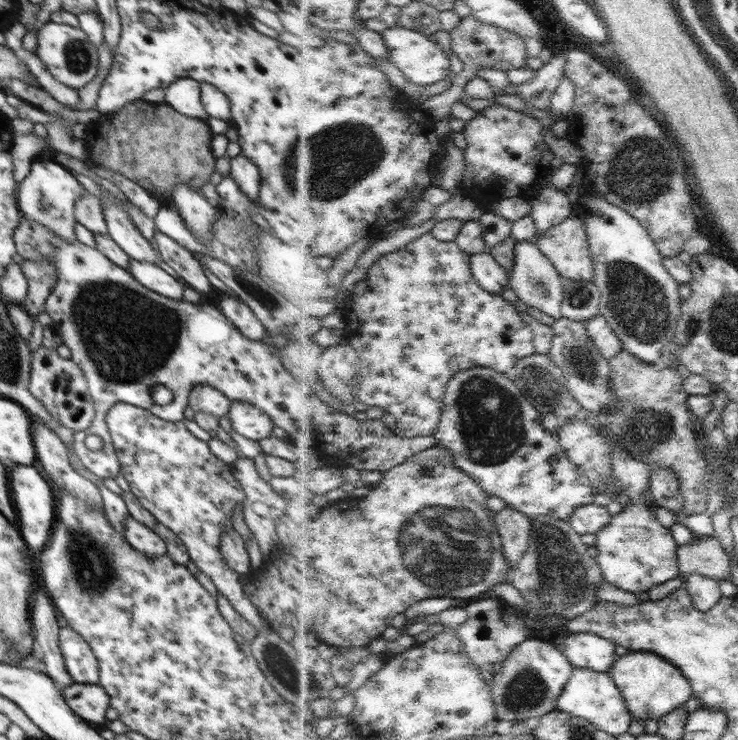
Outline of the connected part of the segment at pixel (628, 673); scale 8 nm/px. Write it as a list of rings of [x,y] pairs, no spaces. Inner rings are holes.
[[[630,651],[625,656],[618,656],[610,673],[626,698],[630,711],[645,723],[652,717],[662,718],[673,713],[695,696],[693,682],[684,669],[656,651]]]

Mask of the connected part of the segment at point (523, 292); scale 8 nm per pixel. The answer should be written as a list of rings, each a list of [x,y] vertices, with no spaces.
[[[518,240],[517,265],[511,274],[511,284],[512,289],[518,294],[519,300],[542,309],[555,319],[564,317],[563,304],[566,289],[563,277],[552,259],[539,247],[538,240]]]

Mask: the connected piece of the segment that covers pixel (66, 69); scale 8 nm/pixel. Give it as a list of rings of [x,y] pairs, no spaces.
[[[49,20],[38,29],[37,33],[38,48],[36,54],[52,78],[71,89],[78,90],[78,88],[86,86],[98,74],[98,49],[80,27],[72,27],[68,24],[59,24]]]

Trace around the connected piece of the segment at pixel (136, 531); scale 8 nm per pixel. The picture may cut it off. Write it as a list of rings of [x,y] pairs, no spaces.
[[[132,515],[126,516],[124,524],[124,539],[130,546],[148,557],[158,557],[166,554],[166,544],[143,523],[138,522]]]

